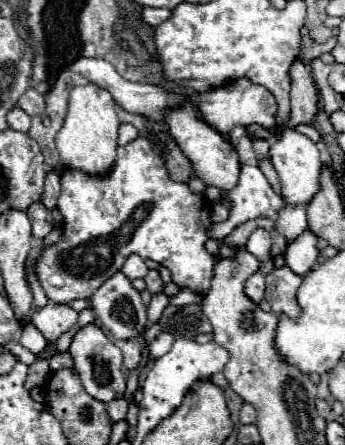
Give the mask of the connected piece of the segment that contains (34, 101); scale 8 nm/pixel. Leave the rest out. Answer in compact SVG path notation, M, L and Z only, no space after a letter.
M27 89L21 97L19 97L19 107L27 113L27 115L34 117L45 111L45 99L41 93L37 93L35 89Z

